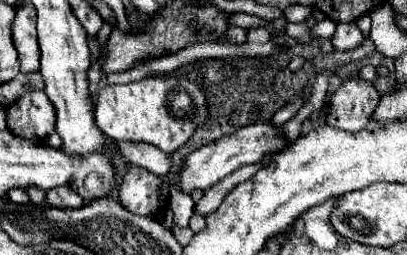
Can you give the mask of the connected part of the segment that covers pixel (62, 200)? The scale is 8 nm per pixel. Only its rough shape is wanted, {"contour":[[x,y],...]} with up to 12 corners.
{"contour":[[69,187],[47,191],[47,203],[59,209],[79,209],[85,201]]}

